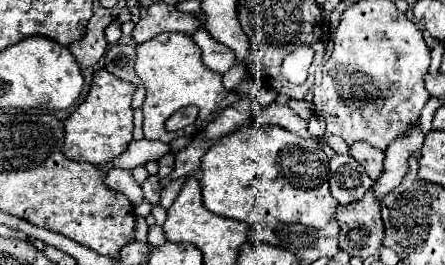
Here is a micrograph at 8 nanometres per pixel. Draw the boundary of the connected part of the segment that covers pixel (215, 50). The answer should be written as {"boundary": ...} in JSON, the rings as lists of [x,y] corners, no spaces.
{"boundary":[[[199,28],[197,32],[193,32],[191,38],[201,48],[201,52],[203,52],[203,64],[207,68],[223,74],[223,72],[227,72],[235,64],[233,52],[227,46],[219,44],[217,40],[213,40],[213,36],[205,28]]]}

